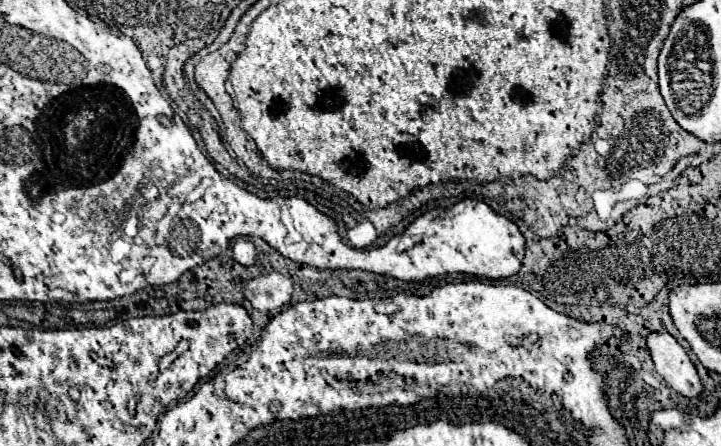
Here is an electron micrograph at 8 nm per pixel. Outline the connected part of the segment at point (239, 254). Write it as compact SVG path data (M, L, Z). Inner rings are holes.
M236 240L234 246L232 246L232 258L242 266L254 264L254 258L256 258L254 244L248 242L248 240Z

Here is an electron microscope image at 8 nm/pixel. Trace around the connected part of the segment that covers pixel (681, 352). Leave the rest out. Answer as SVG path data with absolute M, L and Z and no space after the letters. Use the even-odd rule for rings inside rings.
M668 332L650 334L648 350L656 364L656 372L666 380L666 384L686 398L696 398L702 394L700 376L688 358L686 350Z

